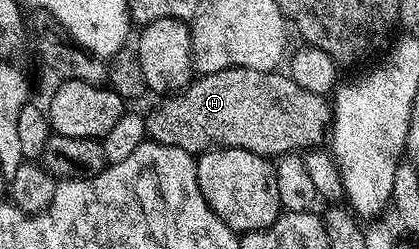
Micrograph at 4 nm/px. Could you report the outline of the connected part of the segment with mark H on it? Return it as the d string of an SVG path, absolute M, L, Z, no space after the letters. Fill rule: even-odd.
M228 67L219 73L194 78L181 92L162 98L153 112L148 112L145 129L148 138L155 143L171 145L196 157L203 151L214 151L216 147L247 149L256 155L284 157L302 149L317 149L326 142L331 131L331 103L324 95L307 93L287 73L280 70L260 71Z

